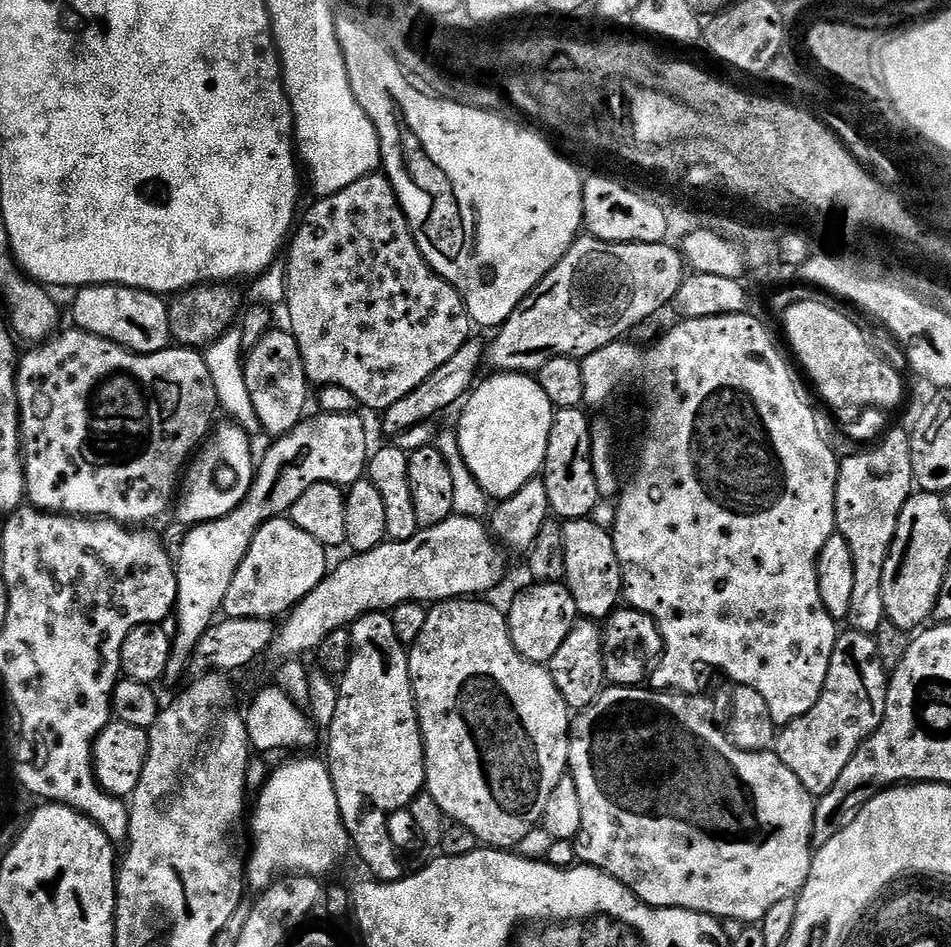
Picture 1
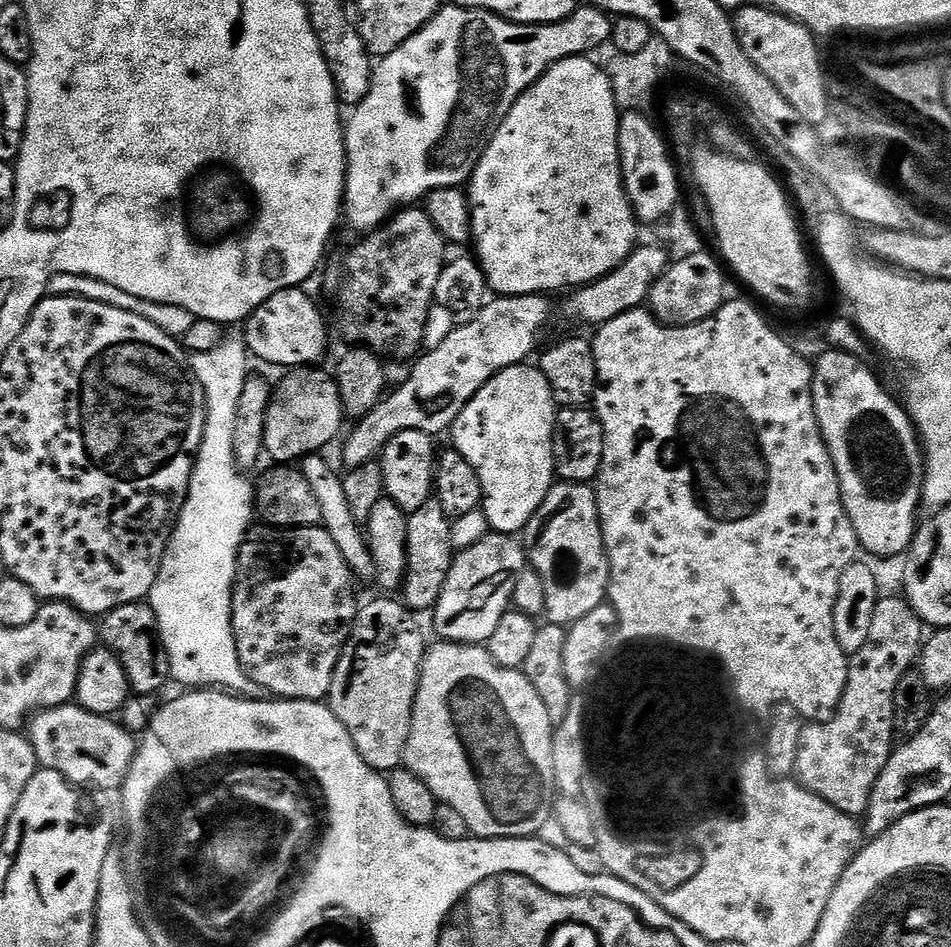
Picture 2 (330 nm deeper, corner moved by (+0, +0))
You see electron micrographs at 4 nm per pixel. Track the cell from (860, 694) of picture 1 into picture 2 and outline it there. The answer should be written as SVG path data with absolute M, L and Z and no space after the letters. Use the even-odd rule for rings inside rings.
M881 595L874 606L870 638L848 661L846 690L836 713L823 722L805 723L797 744L795 779L815 796L853 818L863 817L867 812L874 782L878 782L893 754L894 690L899 679L913 667L914 654L919 653L926 636L918 614L907 600L896 596Z

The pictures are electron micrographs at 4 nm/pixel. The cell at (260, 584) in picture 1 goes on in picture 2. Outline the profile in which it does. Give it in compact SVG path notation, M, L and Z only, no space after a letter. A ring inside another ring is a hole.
M309 526L307 528L289 528L287 530L269 531L265 540L245 539L240 547L240 558L236 561L236 585L232 587L232 629L234 642L238 650L240 666L253 685L265 688L265 693L282 700L315 700L323 701L327 697L330 686L334 682L334 670L340 661L342 650L346 646L348 636L352 633L352 624L356 620L358 603L356 592L352 589L354 574L346 566L346 558L342 558L342 550L330 538L330 534L322 526Z

